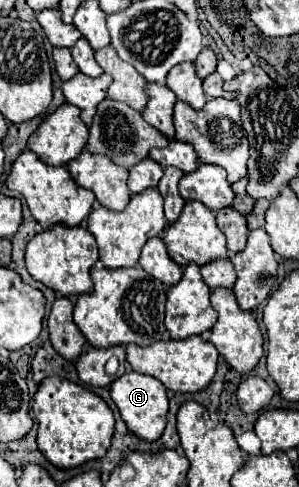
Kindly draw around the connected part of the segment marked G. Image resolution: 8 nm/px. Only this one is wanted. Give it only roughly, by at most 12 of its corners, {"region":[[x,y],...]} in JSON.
{"region":[[130,370],[110,396],[132,434],[156,442],[168,394],[156,378]]}

